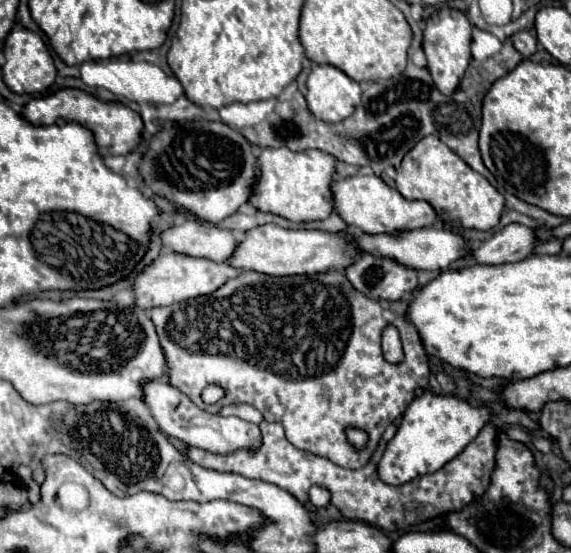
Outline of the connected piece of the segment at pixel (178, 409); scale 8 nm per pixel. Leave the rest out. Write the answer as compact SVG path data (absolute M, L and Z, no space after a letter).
M160 379L144 381L142 383L142 403L150 409L150 415L162 433L166 433L166 435L190 445L190 447L198 447L198 449L218 453L218 455L228 455L238 449L246 449L246 451L256 453L262 445L262 435L260 435L258 425L242 421L234 415L222 417L222 415L206 413L200 407L196 407L188 399L188 395L184 395L180 389L172 387L166 381L160 381Z

